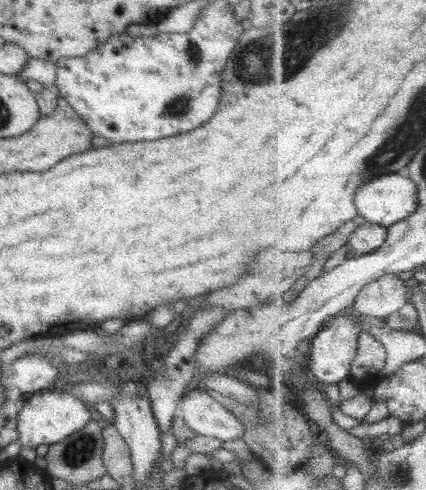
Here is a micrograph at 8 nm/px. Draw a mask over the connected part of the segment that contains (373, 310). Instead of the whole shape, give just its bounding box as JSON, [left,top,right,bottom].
[352,274,410,320]

